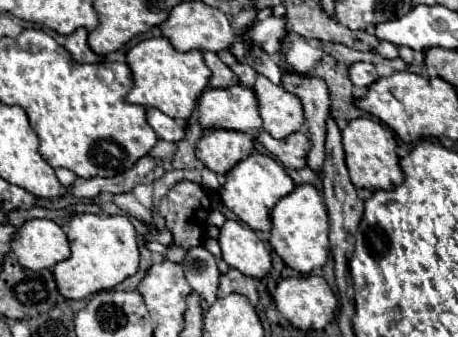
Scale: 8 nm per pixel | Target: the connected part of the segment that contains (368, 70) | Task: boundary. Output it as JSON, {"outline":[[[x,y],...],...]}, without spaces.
{"outline":[[[355,63],[355,65],[351,65],[349,67],[349,77],[351,77],[353,85],[359,85],[359,87],[369,87],[371,83],[375,83],[379,79],[373,63]]]}

